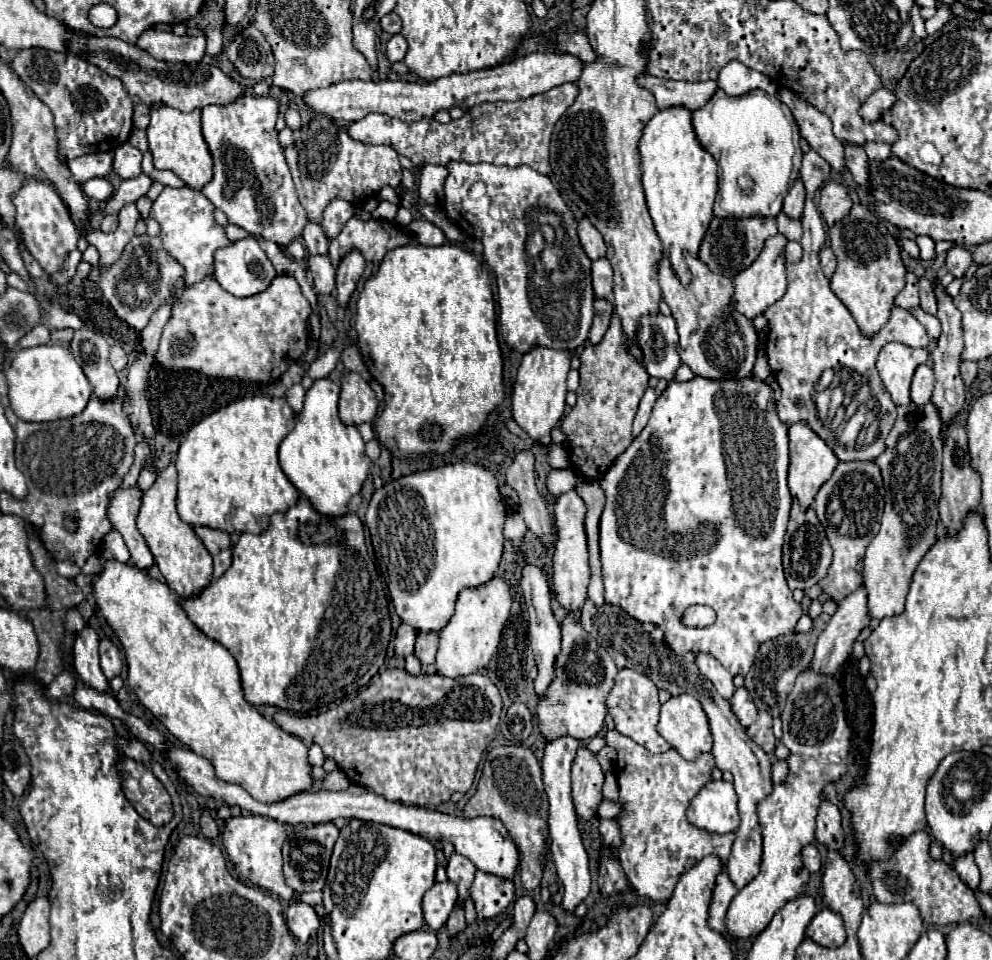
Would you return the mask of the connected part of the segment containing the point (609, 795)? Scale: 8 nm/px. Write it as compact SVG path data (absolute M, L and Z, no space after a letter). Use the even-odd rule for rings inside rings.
M607 774L607 776L605 776L603 796L605 796L609 802L617 802L617 778L615 778L615 774Z

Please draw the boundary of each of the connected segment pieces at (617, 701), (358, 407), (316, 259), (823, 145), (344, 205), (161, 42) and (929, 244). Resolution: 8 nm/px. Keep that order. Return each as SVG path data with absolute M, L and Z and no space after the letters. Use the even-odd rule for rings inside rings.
M629 668L619 670L617 678L615 678L615 686L607 698L607 708L609 708L609 716L615 720L615 728L617 732L629 736L631 740L635 740L637 744L641 744L643 748L647 748L653 754L661 754L667 752L671 748L669 742L665 742L655 726L659 722L659 700L657 700L657 686L643 674L637 674Z
M355 372L341 378L339 416L349 426L373 422L377 416L377 400L371 386Z
M307 256L307 266L317 294L331 294L335 290L335 268L329 256Z
M781 88L777 92L777 98L791 108L791 112L799 124L799 132L809 142L809 146L813 150L817 150L831 164L831 168L835 172L843 172L845 170L845 148L833 136L833 124L831 124L829 116L825 116L823 112L819 112L805 100L801 100L789 88Z
M333 198L327 204L327 208L323 212L323 220L321 220L321 226L323 226L325 234L327 234L327 238L337 236L341 232L343 224L349 218L353 218L353 214L355 214L353 204L349 204L347 200L341 200L341 198Z
M147 30L137 40L137 46L149 52L157 60L165 62L201 62L205 56L205 36L203 34L187 34L177 36L173 32Z
M917 236L917 246L921 248L923 262L931 262L935 258L935 242L929 236Z

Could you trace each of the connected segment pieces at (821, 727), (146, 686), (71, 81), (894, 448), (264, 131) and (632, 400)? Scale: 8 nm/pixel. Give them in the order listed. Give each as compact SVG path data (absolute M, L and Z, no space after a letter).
M811 668L801 672L795 688L787 696L781 720L781 744L789 748L789 774L785 782L773 786L773 792L757 804L759 826L763 830L763 860L761 872L743 890L739 890L727 910L727 928L737 938L757 936L777 910L781 910L789 900L805 894L809 872L803 866L801 848L815 840L815 818L825 786L837 782L847 772L851 730L845 720L841 686L835 676L819 674Z
M105 560L101 572L95 576L93 598L119 638L127 660L127 684L137 694L139 702L179 740L183 746L199 756L205 756L221 780L241 784L259 802L279 802L297 792L311 788L311 766L307 764L307 746L293 734L283 732L275 722L261 716L251 706L241 688L241 674L235 658L219 642L199 632L187 618L173 590L149 576L147 570L135 564L123 564L117 560Z
M43 48L17 52L9 66L53 112L61 158L71 160L89 152L109 152L129 140L133 130L133 102L121 80L81 58Z
M933 402L925 406L899 406L897 408L897 420L893 430L889 432L885 440L885 452L875 460L875 464L881 468L883 484L885 484L885 510L881 518L881 530L867 546L865 558L863 558L863 574L865 574L865 588L869 592L869 614L871 618L885 618L895 616L903 612L905 596L909 590L909 580L919 564L919 560L927 554L927 550L935 544L935 524L939 518L939 496L941 496L941 452L943 452L943 420L937 412L937 406Z
M241 96L237 104L203 108L203 138L213 156L213 180L201 192L215 208L223 210L231 224L287 246L301 236L307 214L297 200L297 192L283 158L283 148L275 130L277 102L271 96Z
M613 316L605 338L597 346L585 346L581 352L581 384L575 408L561 420L561 430L569 440L571 468L587 480L601 478L609 464L631 444L631 426L639 400L647 390L647 372L625 350L621 322Z

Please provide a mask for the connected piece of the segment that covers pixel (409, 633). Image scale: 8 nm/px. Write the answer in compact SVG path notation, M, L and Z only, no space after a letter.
M401 624L395 632L395 656L407 656L413 652L415 646L415 628L411 628L409 624Z

